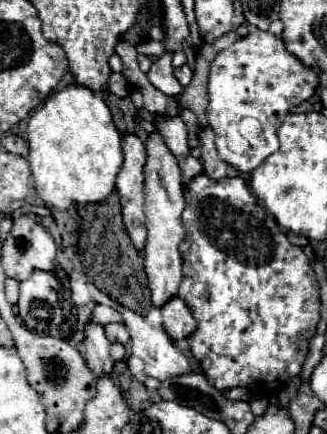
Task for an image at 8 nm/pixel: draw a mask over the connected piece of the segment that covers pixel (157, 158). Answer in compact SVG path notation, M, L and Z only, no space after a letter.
M153 131L147 139L147 161L145 161L145 217L147 217L147 241L143 249L145 271L149 279L151 299L155 307L167 303L179 289L181 273L181 255L179 243L185 239L185 229L181 223L181 213L185 209L183 187L181 187L181 169L177 159L167 149L159 131Z

